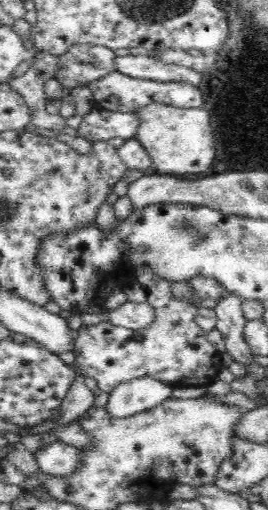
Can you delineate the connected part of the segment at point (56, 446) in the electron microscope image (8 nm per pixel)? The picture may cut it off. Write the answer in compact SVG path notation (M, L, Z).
M55 440L40 447L33 455L41 471L60 476L74 471L79 454L80 450L75 446Z

